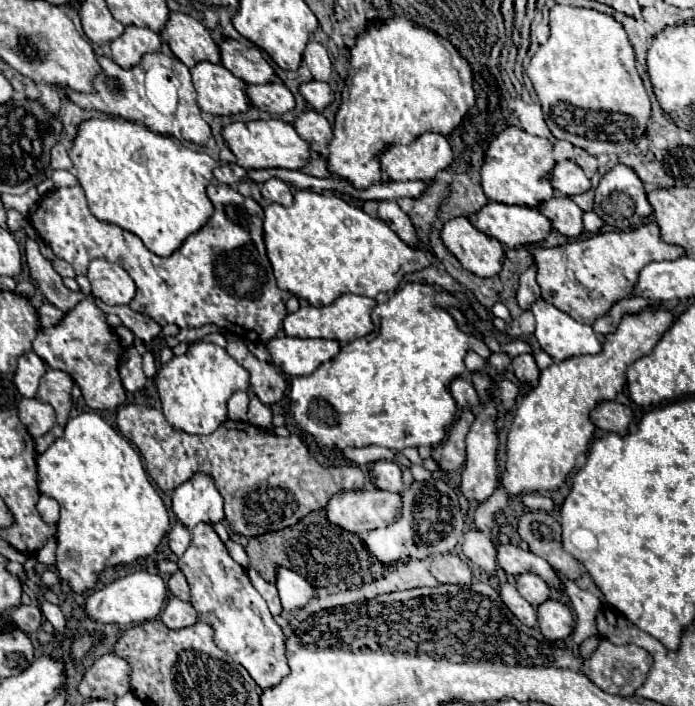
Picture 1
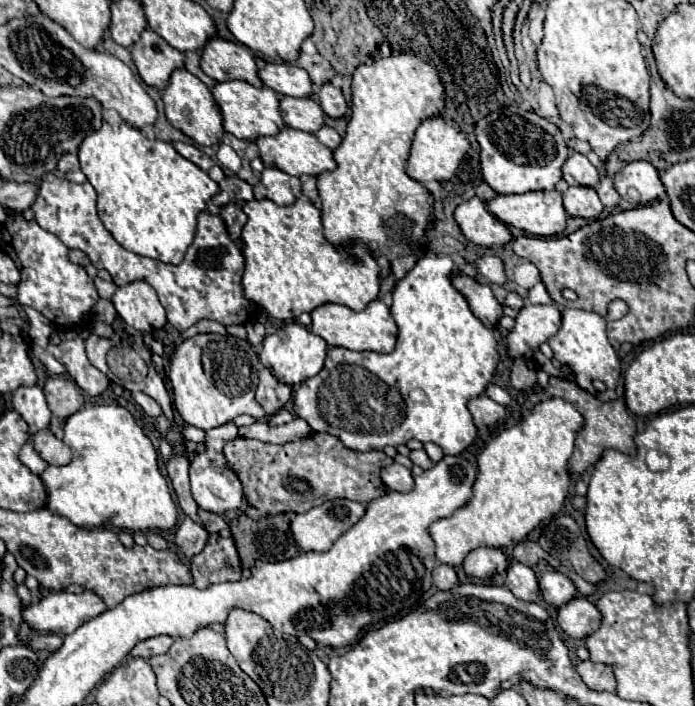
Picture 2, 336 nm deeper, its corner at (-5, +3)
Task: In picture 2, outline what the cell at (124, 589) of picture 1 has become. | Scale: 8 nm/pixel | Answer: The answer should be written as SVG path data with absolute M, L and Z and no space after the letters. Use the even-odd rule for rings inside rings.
M59 591L25 605L21 617L23 623L27 623L37 633L45 631L69 635L87 619L97 617L105 609L105 603L93 591L85 591L81 595Z

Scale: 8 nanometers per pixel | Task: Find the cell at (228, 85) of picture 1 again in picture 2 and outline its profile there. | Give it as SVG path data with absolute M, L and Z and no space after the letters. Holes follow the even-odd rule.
M225 81L225 83L217 83L211 91L217 105L221 107L225 131L235 135L237 139L255 141L257 137L277 135L281 129L285 129L285 121L279 113L279 99L273 89L267 87L257 89L247 81Z

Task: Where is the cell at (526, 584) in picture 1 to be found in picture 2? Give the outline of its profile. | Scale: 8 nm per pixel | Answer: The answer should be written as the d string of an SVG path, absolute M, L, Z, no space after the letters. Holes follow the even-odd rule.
M547 571L545 575L541 575L539 587L541 587L545 603L557 609L569 603L573 597L577 597L577 587L573 585L573 581L559 571Z

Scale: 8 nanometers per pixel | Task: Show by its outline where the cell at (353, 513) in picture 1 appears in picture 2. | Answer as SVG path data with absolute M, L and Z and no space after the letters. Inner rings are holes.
M333 499L333 501L325 501L319 507L313 507L307 513L299 513L291 517L291 533L293 539L297 543L297 547L301 551L327 551L331 549L331 545L351 527L355 525L365 513L365 505L357 503L357 501L347 501L347 499Z

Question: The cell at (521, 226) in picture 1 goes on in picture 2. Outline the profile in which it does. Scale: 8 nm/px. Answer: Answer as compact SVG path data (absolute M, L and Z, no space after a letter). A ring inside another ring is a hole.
M557 189L531 191L531 193L523 193L523 195L497 195L493 201L489 201L489 211L497 219L507 223L509 227L517 227L525 233L543 235L543 237L565 231L565 221L569 217L563 207L563 201L561 201L561 191L557 191Z

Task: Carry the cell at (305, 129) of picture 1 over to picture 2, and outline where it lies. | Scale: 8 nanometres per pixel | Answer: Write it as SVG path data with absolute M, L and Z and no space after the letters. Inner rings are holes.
M321 127L317 133L317 139L323 143L323 145L327 145L329 149L337 149L339 147L339 143L341 143L341 135L335 131L335 129L331 129L331 127Z

